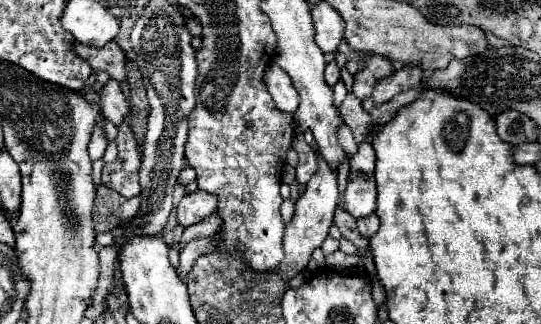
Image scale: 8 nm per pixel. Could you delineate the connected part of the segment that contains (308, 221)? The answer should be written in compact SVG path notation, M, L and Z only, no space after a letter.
M319 156L319 170L315 172L315 176L311 178L311 182L307 184L307 190L303 192L303 196L297 200L295 206L295 214L293 220L285 226L285 238L283 238L283 248L285 248L285 258L281 262L281 266L277 266L277 272L289 280L291 274L299 274L307 268L311 254L315 248L319 248L323 244L323 240L329 234L329 228L333 224L333 216L335 216L335 208L337 208L337 174L329 168L329 164Z

